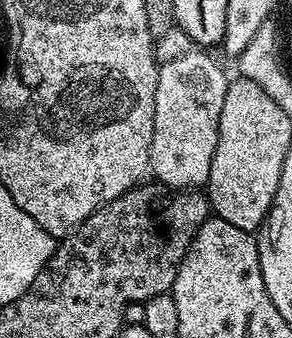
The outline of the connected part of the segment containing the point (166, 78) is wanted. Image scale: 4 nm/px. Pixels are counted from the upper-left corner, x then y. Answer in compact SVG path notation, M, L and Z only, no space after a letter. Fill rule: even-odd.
M195 50L184 54L184 58L175 58L173 62L164 62L158 65L158 81L156 82L156 110L154 111L154 125L152 126L152 146L150 147L149 171L154 172L153 179L159 184L175 190L198 190L205 185L208 178L208 170L212 170L212 154L216 154L216 142L220 130L220 110L224 110L224 94L228 94L230 80L226 72L209 56L209 51Z

